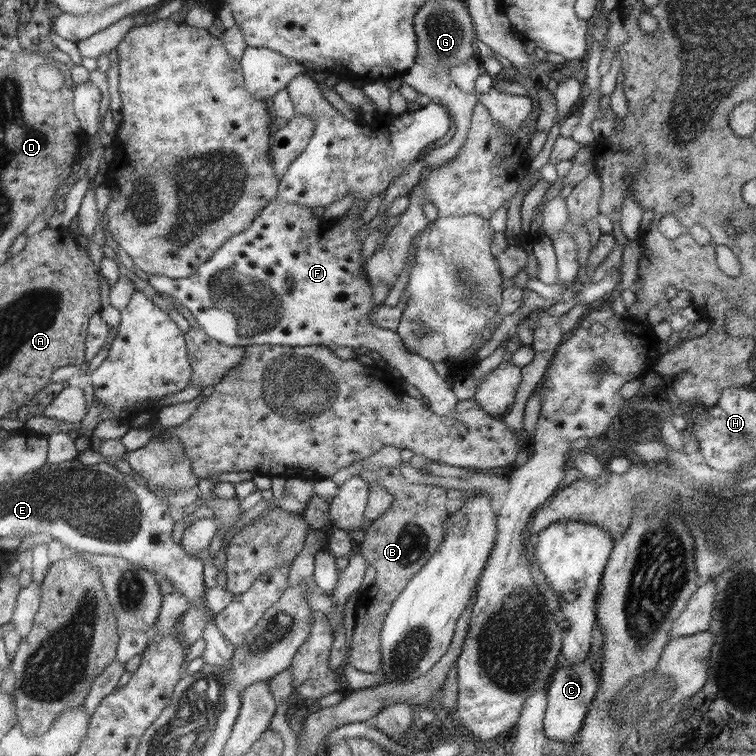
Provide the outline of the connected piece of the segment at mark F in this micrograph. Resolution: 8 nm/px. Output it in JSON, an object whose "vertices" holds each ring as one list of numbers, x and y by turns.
{"vertices":[[273,200,261,209,247,229,227,239,190,276,169,279,157,274,147,274,146,282,157,294,167,295,185,306,207,336,227,346,245,347,257,343,290,348,307,345,330,348,362,346,375,350,383,359,382,365,390,365,399,372,399,378,408,390,427,398,427,406,435,415,441,417,447,425,457,425,459,420,453,407,459,400,447,387,445,379,435,372,432,363,409,352,401,337,394,334,394,331,373,326,369,322,369,313,377,309,379,304,373,302,370,284,365,275,365,263,362,263,361,240,355,238,356,226,364,226,360,217,361,210,354,209,355,213,342,224,338,222,340,220,313,218,313,210,301,204,283,204]]}

